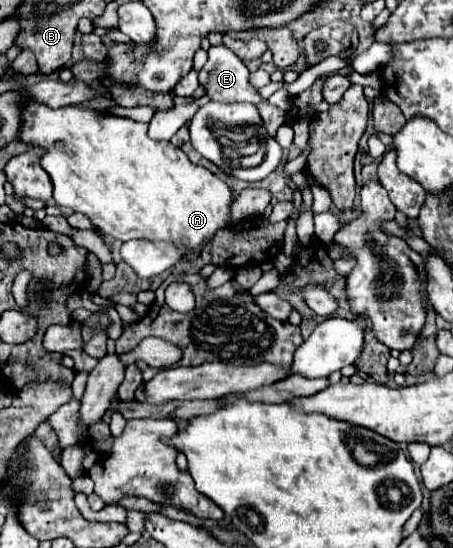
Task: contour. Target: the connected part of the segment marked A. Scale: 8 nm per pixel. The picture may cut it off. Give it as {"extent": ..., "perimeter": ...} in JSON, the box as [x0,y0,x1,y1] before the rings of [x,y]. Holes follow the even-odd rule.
{"extent":[18,102,234,252],"perimeter":[[[26,102],[22,114],[22,130],[18,136],[24,142],[46,148],[46,154],[42,156],[42,168],[52,178],[56,204],[68,214],[80,212],[88,216],[100,234],[120,242],[134,238],[150,242],[174,242],[176,246],[184,246],[188,252],[208,246],[216,232],[230,224],[230,206],[234,200],[230,186],[210,170],[192,164],[188,156],[170,142],[150,140],[146,130],[148,124],[110,116],[100,110],[74,106],[50,110],[44,104]],[[48,136],[60,136],[66,144],[66,150],[48,150]]]}

